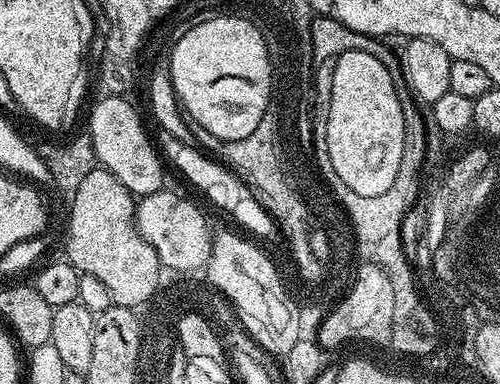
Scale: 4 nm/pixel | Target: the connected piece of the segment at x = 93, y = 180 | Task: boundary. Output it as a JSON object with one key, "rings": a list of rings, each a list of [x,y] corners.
{"rings":[[[96,166],[84,177],[84,182],[80,182],[69,204],[70,225],[66,228],[65,259],[81,275],[104,282],[115,304],[141,309],[141,304],[152,299],[154,291],[159,290],[163,267],[156,250],[148,246],[138,233],[138,224],[134,221],[134,193],[126,189],[124,182],[120,182],[120,178],[113,176],[107,168]]]}

